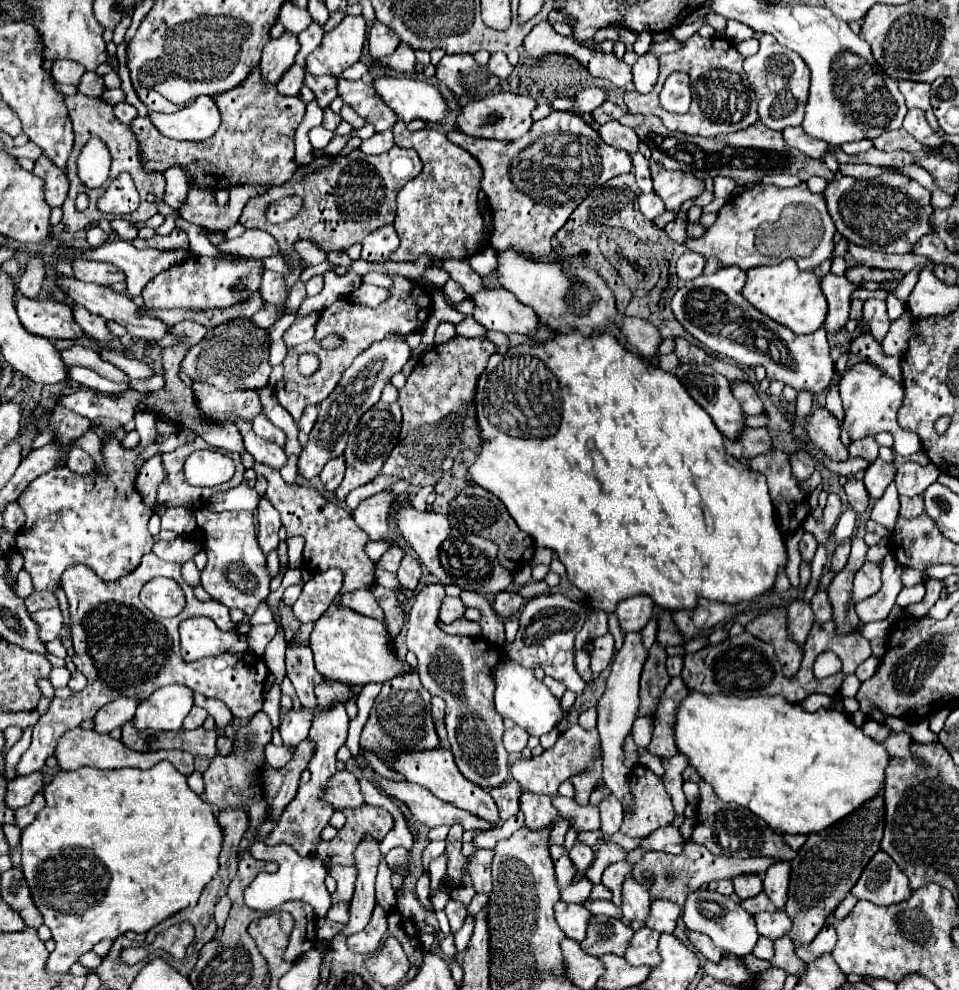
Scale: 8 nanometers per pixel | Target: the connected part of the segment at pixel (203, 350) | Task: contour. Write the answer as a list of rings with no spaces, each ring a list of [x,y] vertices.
[[[236,318],[234,322],[226,322],[214,330],[208,330],[208,334],[196,344],[192,346],[182,364],[180,364],[182,372],[194,380],[194,382],[206,382],[210,386],[216,386],[222,392],[234,392],[234,390],[260,390],[268,384],[268,376],[272,372],[270,364],[268,364],[268,334],[262,328],[256,328],[248,318]]]

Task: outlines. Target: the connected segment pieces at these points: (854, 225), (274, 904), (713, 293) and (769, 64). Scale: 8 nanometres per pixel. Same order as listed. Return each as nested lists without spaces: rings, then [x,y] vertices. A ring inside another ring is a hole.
[[[882,174],[870,180],[840,178],[832,180],[824,190],[828,212],[838,232],[856,246],[888,254],[908,254],[912,244],[930,232],[930,196],[924,186],[902,174]]]
[[[257,840],[250,845],[249,849],[252,856],[257,860],[278,863],[276,874],[260,874],[244,890],[244,900],[250,908],[272,912],[286,900],[304,900],[314,908],[318,918],[326,918],[328,908],[332,904],[332,896],[330,896],[330,892],[326,890],[326,884],[324,884],[324,878],[328,876],[328,870],[318,858],[300,856],[292,846],[286,846],[286,842],[280,842],[278,846],[268,847],[262,841]]]
[[[734,266],[722,268],[710,276],[698,276],[678,288],[672,298],[672,310],[678,322],[708,350],[732,358],[740,366],[764,366],[768,380],[780,380],[786,386],[792,386],[796,392],[824,392],[834,376],[834,362],[828,354],[826,330],[820,328],[814,334],[800,336],[770,320],[766,314],[754,310],[754,306],[742,296],[744,282],[746,272]]]
[[[764,34],[760,38],[760,50],[754,56],[746,58],[744,70],[758,98],[758,114],[762,124],[766,124],[770,130],[784,130],[788,126],[802,124],[808,102],[810,70],[806,68],[806,64],[798,54],[780,46],[774,36]]]

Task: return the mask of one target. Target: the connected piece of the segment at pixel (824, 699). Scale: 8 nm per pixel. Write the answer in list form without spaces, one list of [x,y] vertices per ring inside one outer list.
[[[814,693],[810,694],[804,702],[800,702],[800,706],[802,706],[804,710],[808,710],[808,712],[816,712],[820,706],[822,706],[822,708],[830,706],[830,700],[828,700],[828,696],[824,696],[824,694]]]

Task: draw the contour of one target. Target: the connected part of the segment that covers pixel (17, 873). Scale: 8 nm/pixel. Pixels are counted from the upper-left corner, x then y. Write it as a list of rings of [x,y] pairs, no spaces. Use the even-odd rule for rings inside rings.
[[[20,868],[2,872],[2,900],[24,918],[26,926],[38,928],[42,924],[42,914],[30,898],[30,890]]]

